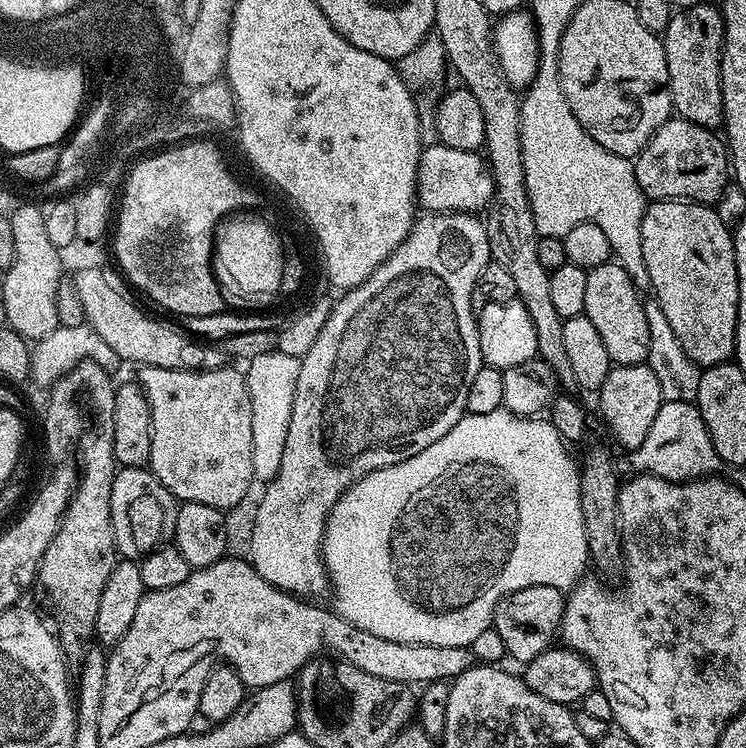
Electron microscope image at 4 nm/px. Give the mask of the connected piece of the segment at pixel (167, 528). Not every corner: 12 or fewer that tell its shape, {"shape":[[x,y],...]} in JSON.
{"shape":[[120,468],[110,490],[117,553],[174,537],[178,501],[151,470]]}

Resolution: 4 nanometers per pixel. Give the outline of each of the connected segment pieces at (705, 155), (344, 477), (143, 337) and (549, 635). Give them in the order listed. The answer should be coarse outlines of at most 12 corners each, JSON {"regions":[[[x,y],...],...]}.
{"regions":[[[670,118],[634,158],[652,200],[711,205],[730,183],[725,141]],[[424,214],[299,357],[250,563],[330,588],[354,482],[438,442],[482,367],[483,223]],[[103,267],[74,283],[86,323],[135,366],[225,367],[205,342],[143,312]],[[526,586],[492,615],[511,659],[553,647],[565,593]]]}

